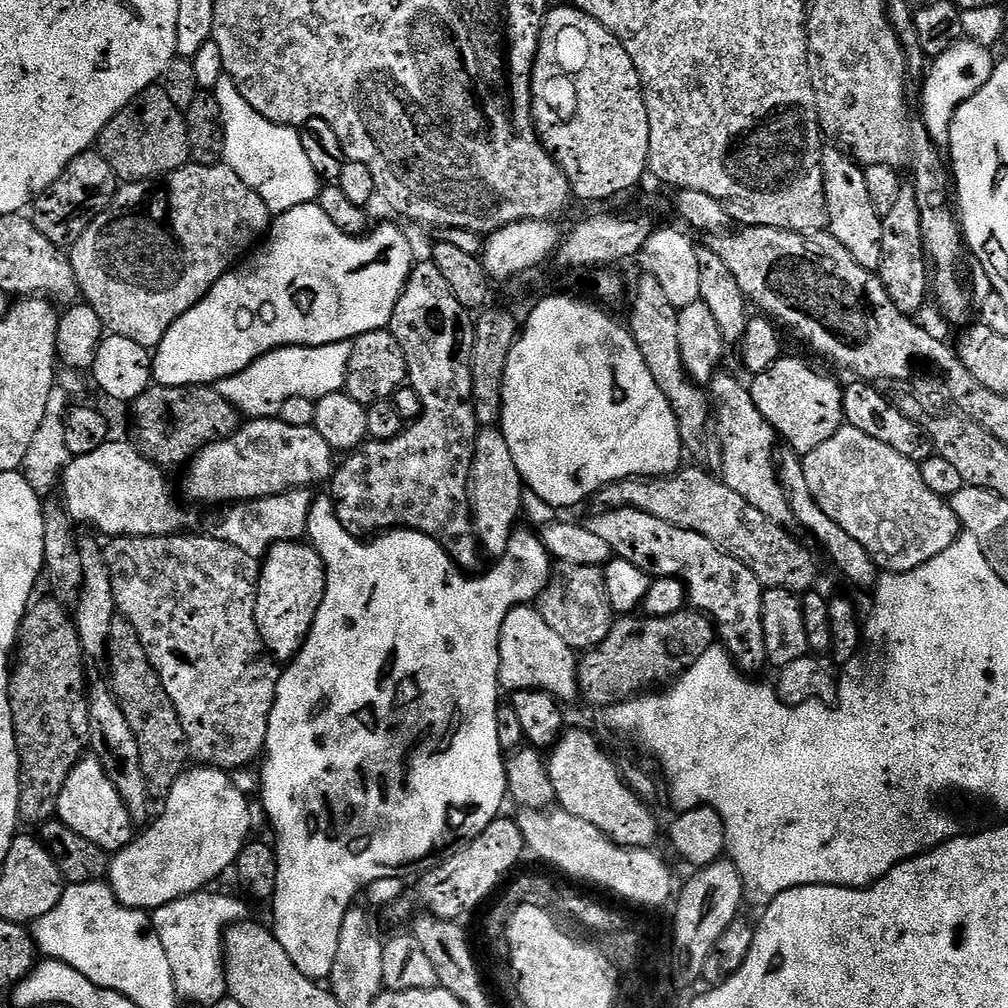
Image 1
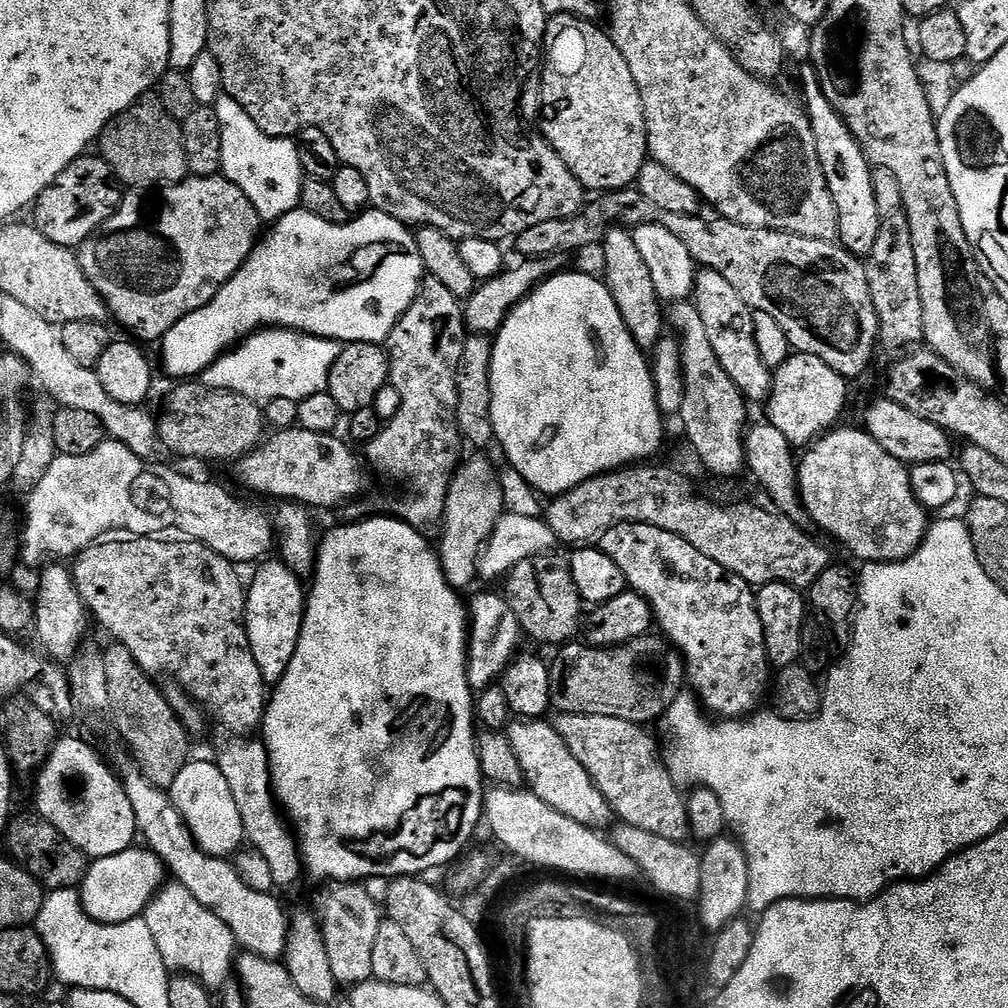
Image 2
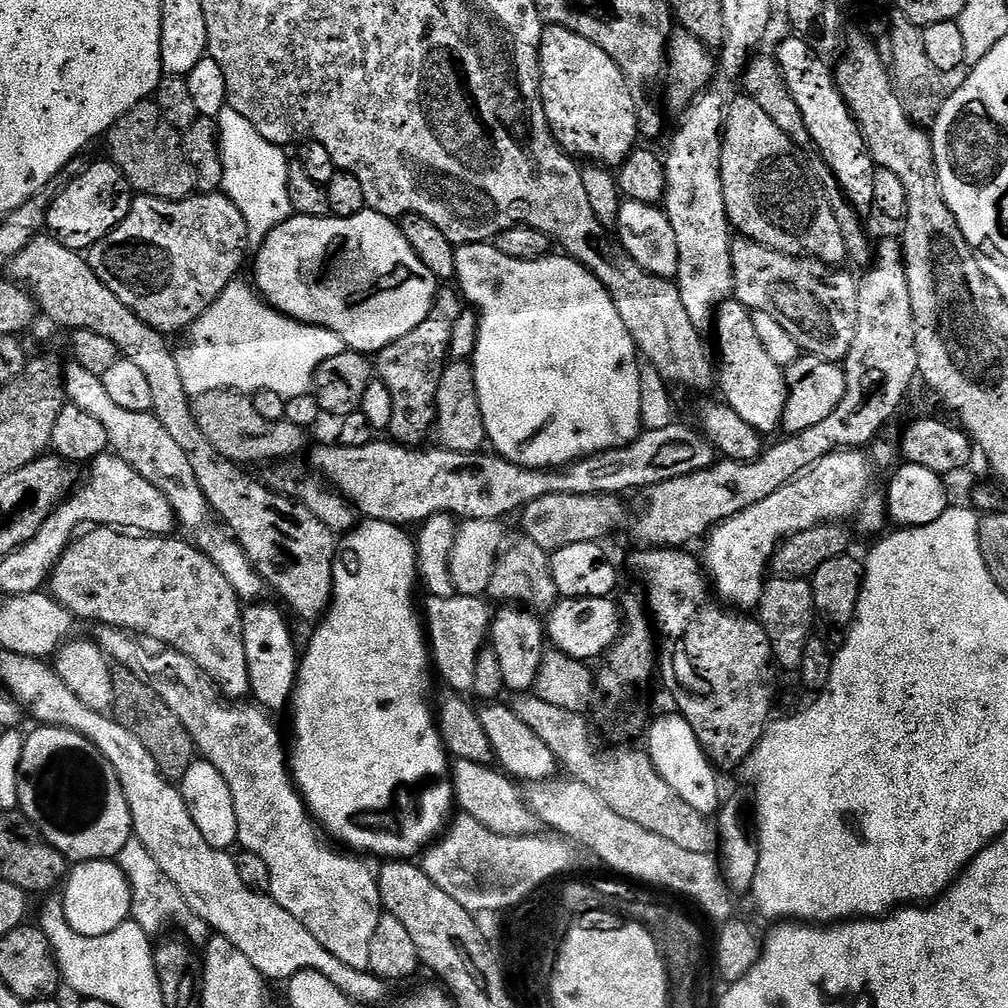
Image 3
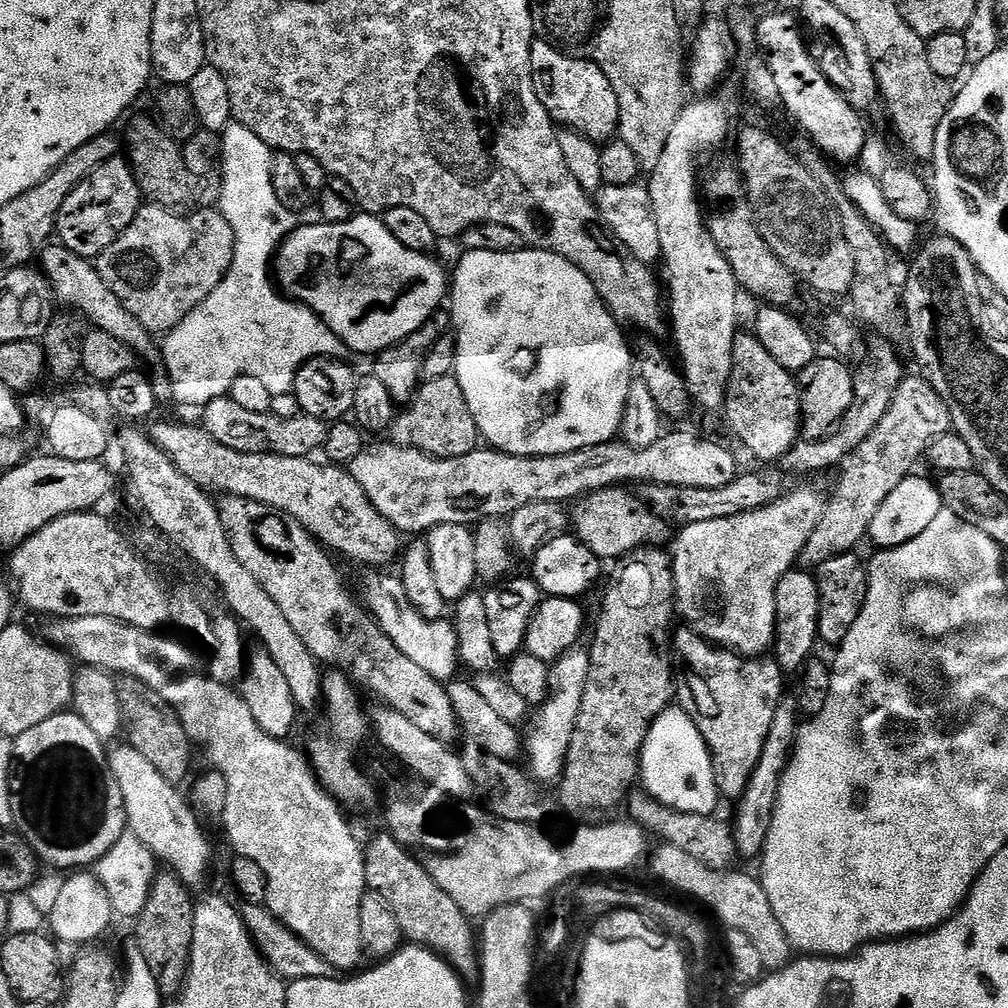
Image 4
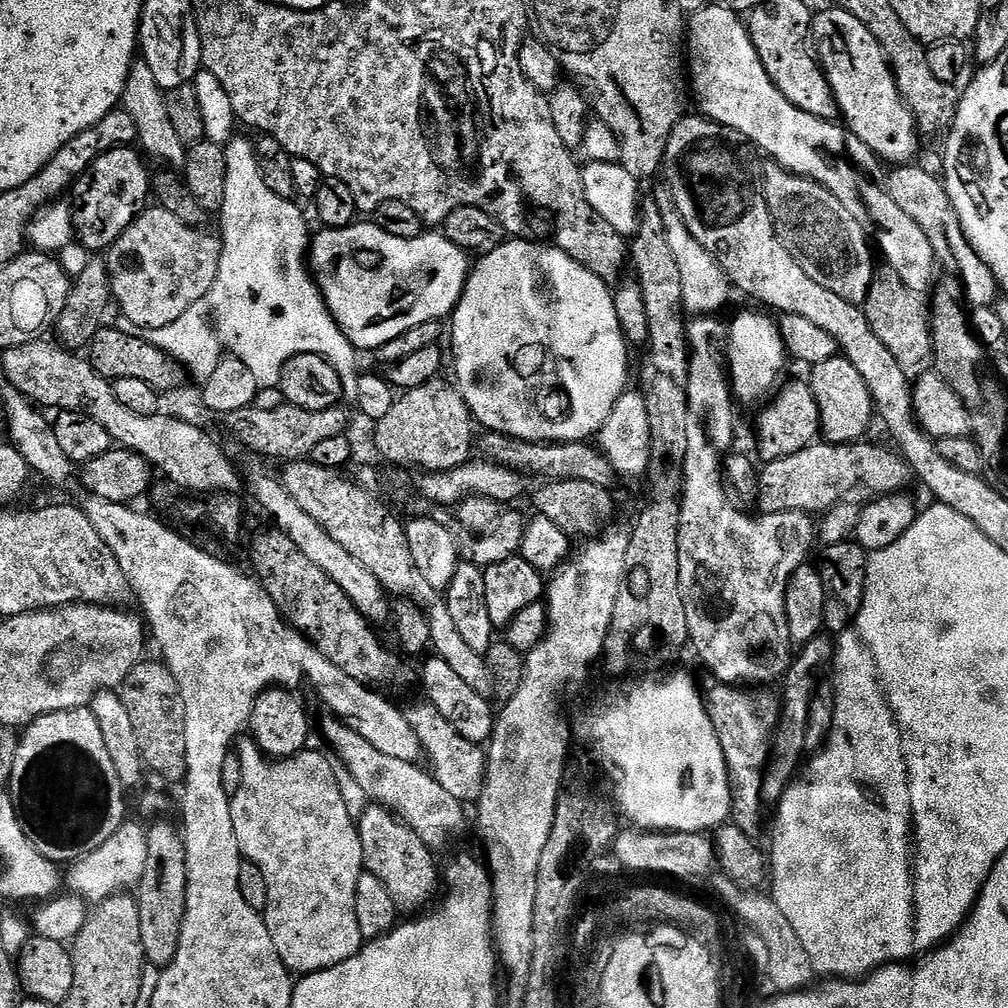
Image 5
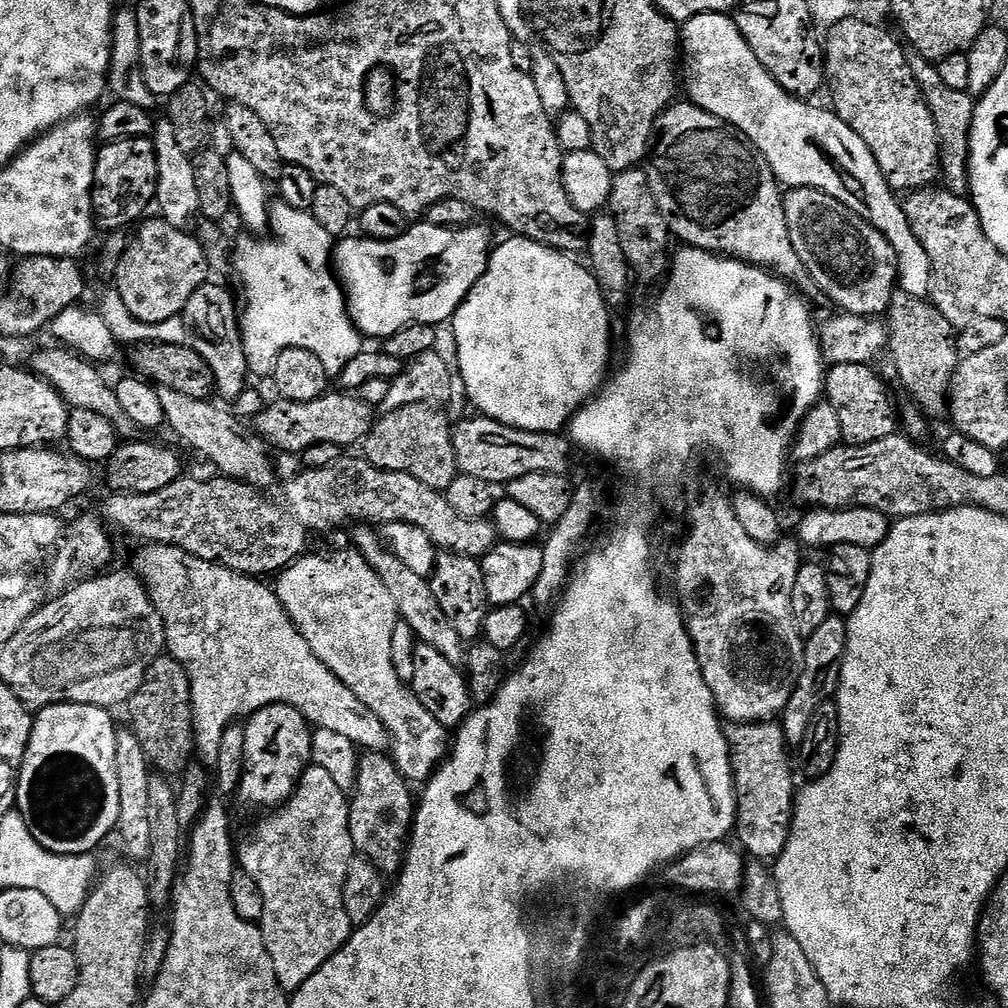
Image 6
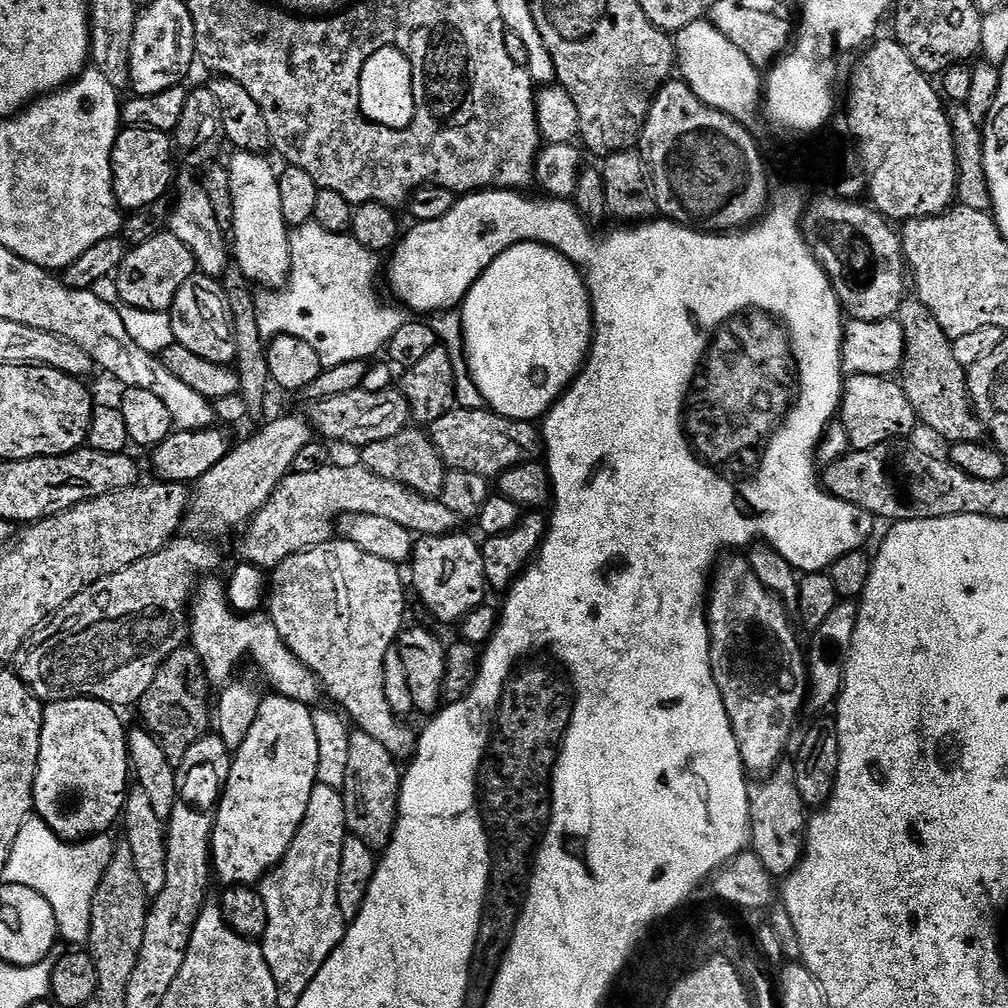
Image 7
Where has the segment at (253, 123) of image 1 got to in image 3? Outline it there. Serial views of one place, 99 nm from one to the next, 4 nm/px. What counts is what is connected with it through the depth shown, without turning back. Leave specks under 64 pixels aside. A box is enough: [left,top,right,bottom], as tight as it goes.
[218,107,294,246]

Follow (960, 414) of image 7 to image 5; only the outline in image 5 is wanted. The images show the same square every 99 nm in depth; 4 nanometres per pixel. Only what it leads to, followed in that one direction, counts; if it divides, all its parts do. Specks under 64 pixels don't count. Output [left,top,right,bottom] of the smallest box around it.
[862,266,934,378]

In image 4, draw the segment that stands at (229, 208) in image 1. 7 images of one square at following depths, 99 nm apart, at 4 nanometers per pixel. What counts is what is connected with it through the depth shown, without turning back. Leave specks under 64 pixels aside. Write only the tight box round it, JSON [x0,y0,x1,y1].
[94,203,234,334]

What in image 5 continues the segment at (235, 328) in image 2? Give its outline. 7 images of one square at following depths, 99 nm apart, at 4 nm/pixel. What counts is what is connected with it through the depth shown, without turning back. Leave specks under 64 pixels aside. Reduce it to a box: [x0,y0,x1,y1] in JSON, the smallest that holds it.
[310,222,470,350]

